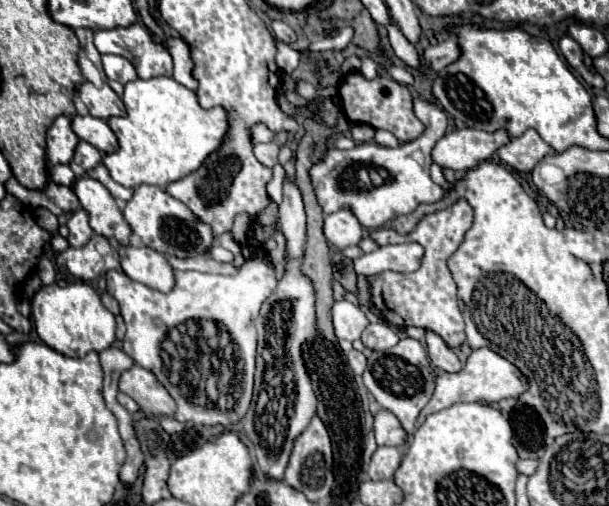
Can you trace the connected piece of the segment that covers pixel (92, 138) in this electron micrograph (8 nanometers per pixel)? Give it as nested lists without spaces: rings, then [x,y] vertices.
[[[90,114],[86,116],[72,116],[72,128],[78,134],[80,140],[92,144],[94,148],[98,148],[100,152],[114,152],[118,150],[118,138],[116,134],[110,130],[108,122],[94,118]]]

